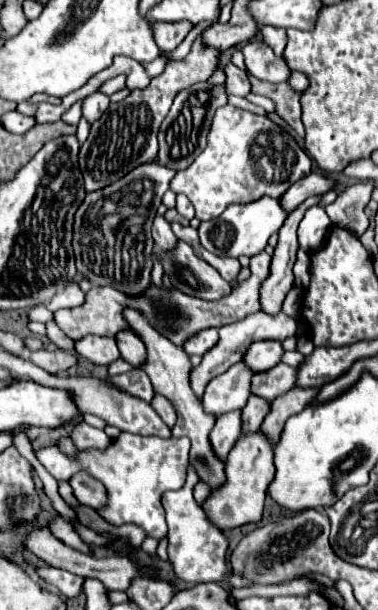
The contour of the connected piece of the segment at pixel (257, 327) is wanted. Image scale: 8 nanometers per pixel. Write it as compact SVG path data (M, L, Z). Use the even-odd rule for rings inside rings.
M257 311L249 317L245 317L243 321L221 327L219 329L219 343L211 351L207 351L203 355L203 363L191 371L191 389L193 391L205 391L205 385L213 377L225 373L233 363L243 359L243 355L245 355L245 351L249 349L251 343L263 341L263 339L281 339L283 341L283 339L295 335L295 331L297 331L297 321L289 315L285 315L283 311L279 311L277 315L265 315L265 311Z

